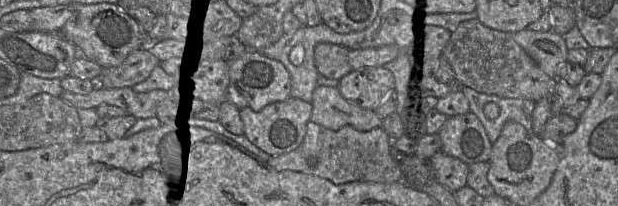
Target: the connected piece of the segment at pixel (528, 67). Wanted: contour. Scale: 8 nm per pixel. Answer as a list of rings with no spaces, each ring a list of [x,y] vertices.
[[[478,19],[462,22],[443,52],[456,74],[458,87],[468,87],[477,92],[501,98],[529,99],[534,102],[556,94],[558,79],[548,76],[514,41],[511,33],[495,30]]]

